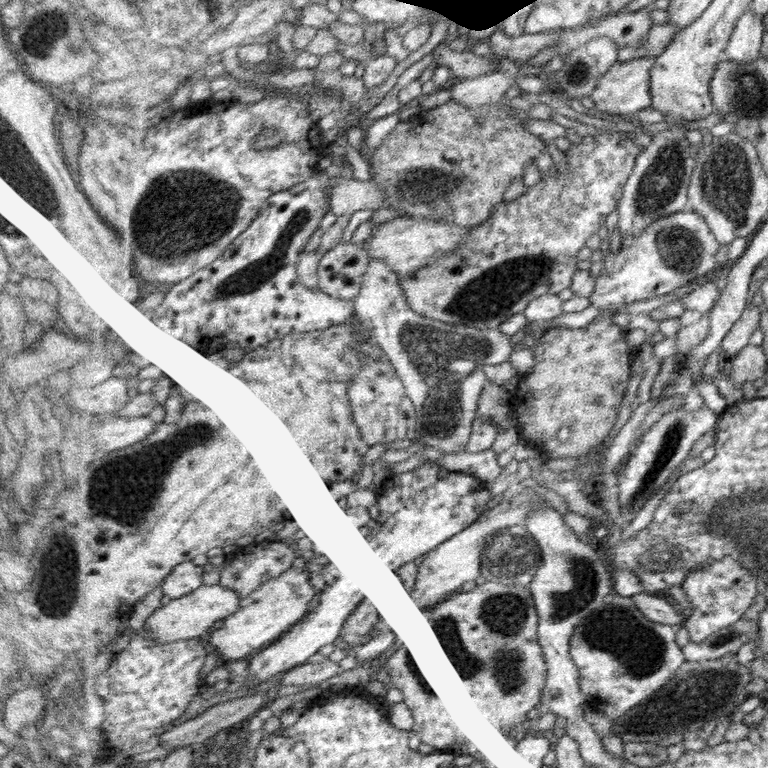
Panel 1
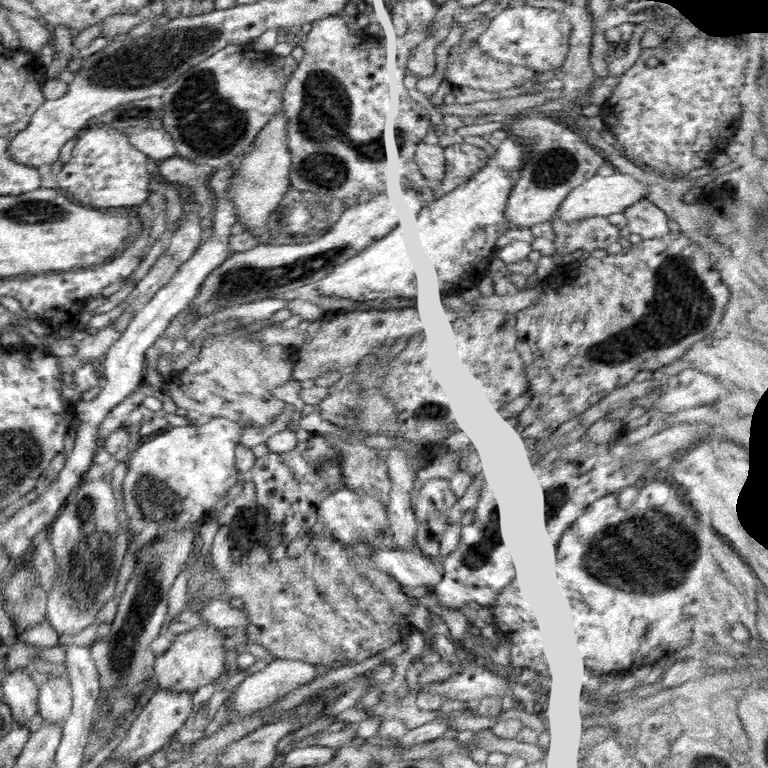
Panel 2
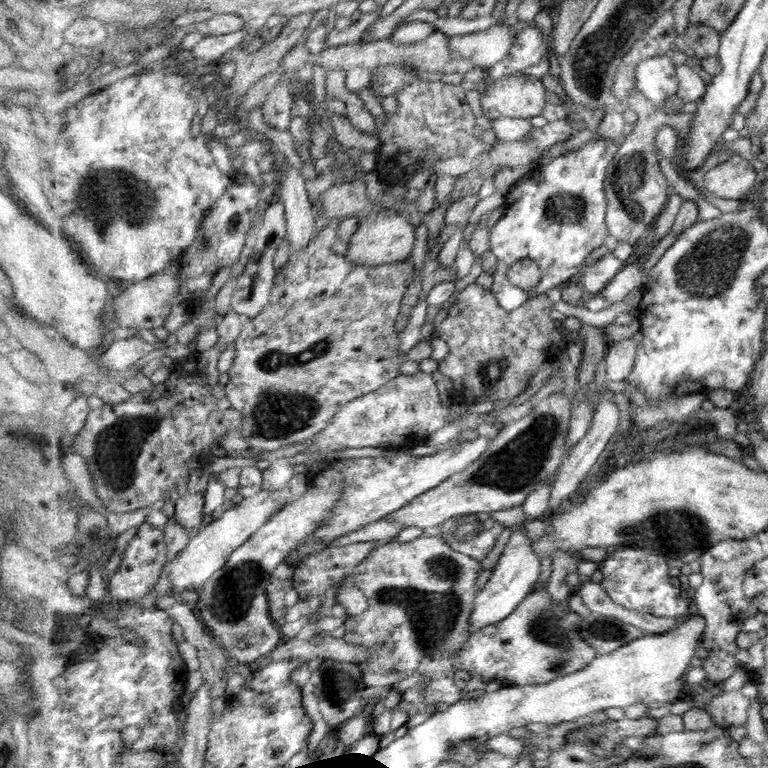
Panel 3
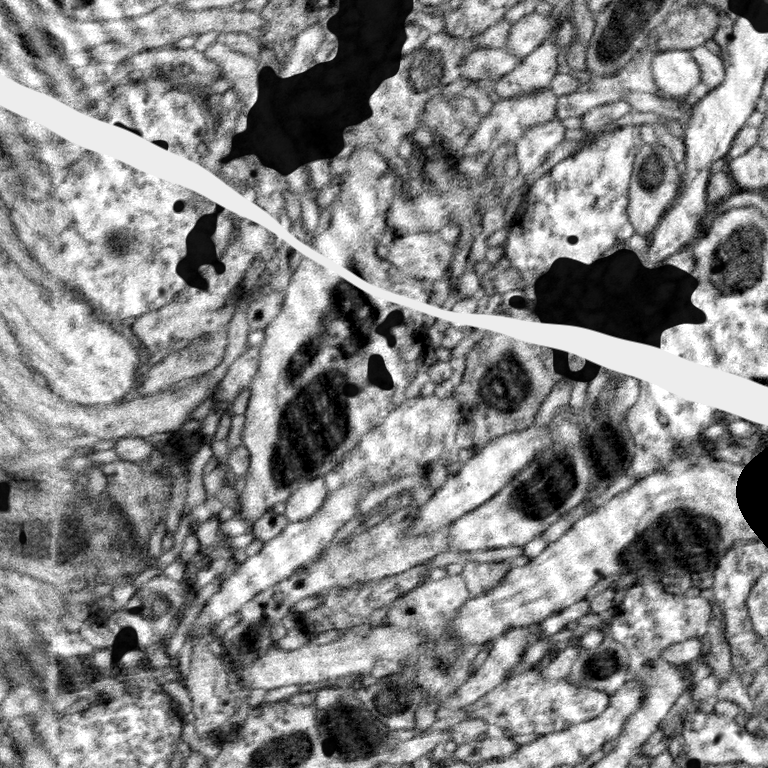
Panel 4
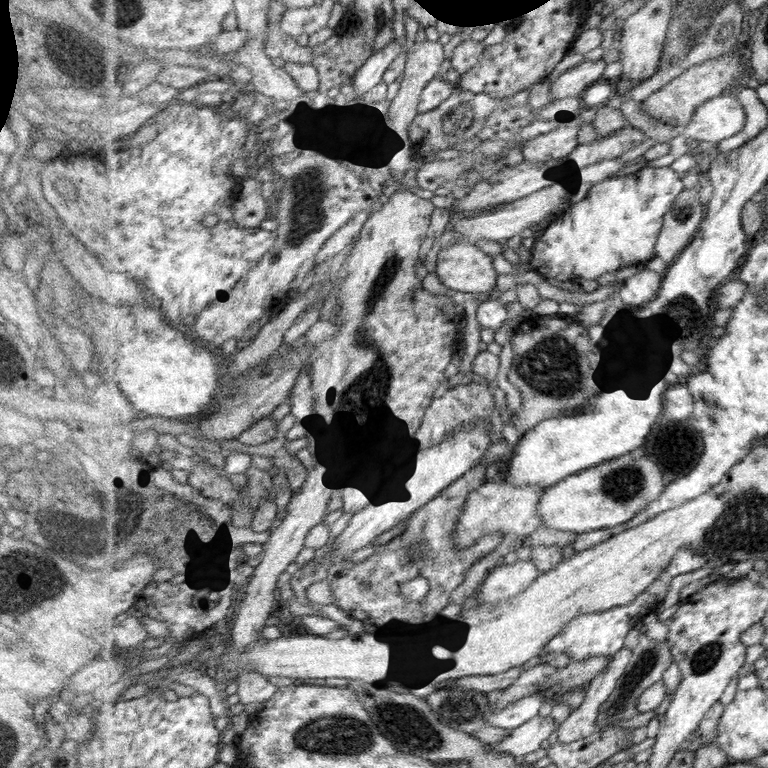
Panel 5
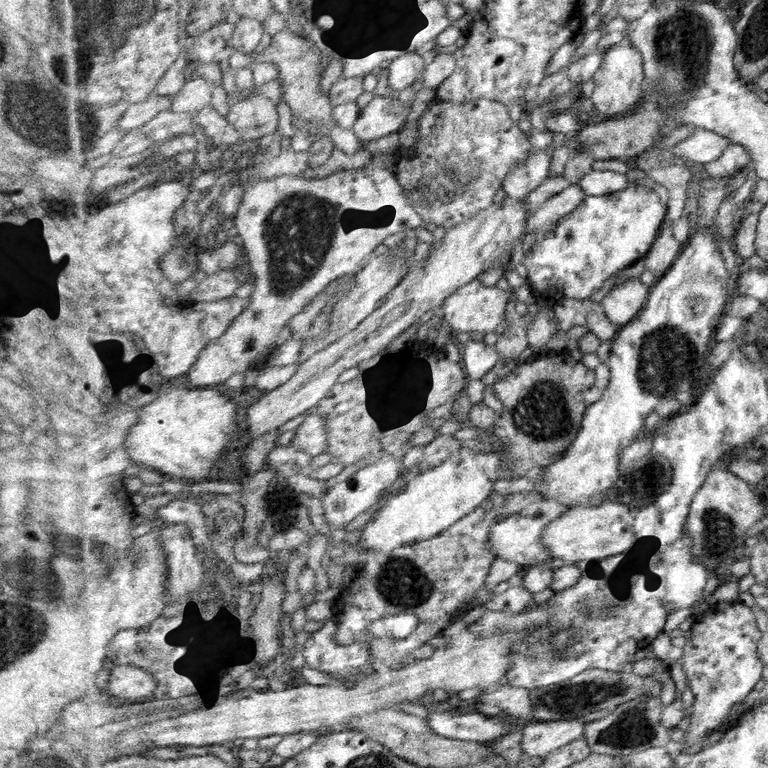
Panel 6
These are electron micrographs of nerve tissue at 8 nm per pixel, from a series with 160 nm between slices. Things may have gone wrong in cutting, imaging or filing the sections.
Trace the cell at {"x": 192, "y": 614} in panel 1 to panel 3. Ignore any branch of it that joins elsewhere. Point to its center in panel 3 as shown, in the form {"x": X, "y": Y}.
{"x": 210, "y": 550}

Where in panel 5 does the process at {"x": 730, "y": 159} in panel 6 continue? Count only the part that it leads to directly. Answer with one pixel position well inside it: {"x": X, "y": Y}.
{"x": 757, "y": 118}

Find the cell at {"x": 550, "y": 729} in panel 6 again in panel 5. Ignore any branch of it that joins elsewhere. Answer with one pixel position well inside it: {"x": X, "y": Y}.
{"x": 526, "y": 740}

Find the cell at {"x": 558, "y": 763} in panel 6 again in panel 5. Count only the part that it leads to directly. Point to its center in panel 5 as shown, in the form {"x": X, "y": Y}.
{"x": 580, "y": 724}

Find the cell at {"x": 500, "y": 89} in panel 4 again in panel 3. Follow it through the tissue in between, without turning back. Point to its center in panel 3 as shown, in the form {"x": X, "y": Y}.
{"x": 530, "y": 56}

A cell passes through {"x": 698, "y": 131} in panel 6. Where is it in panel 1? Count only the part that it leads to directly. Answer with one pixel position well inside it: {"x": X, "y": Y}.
{"x": 745, "y": 47}

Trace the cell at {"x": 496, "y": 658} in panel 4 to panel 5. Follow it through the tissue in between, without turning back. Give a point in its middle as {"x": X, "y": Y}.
{"x": 522, "y": 712}

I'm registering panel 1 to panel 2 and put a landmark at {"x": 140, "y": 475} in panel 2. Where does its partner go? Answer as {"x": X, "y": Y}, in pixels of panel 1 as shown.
{"x": 684, "y": 256}

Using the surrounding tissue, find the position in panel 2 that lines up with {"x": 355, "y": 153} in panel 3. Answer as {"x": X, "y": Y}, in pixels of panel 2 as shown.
{"x": 365, "y": 598}

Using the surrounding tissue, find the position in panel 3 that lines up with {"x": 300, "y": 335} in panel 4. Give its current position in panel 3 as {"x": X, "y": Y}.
{"x": 271, "y": 329}

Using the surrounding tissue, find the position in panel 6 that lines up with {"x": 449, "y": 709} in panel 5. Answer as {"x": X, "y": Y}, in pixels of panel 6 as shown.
{"x": 446, "y": 724}

